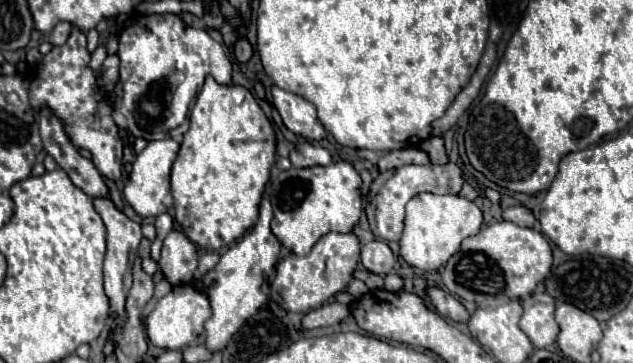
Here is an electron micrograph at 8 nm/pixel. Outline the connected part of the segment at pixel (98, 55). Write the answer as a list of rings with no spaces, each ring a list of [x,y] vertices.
[[[102,44],[98,46],[97,49],[91,54],[89,66],[94,71],[98,71],[101,68],[106,57],[107,57],[107,49],[106,46]]]

